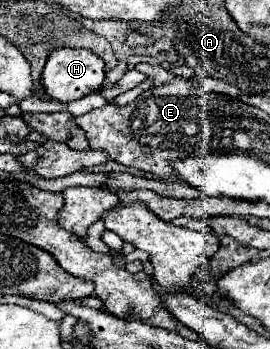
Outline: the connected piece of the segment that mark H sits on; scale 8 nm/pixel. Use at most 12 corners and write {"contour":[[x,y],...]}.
{"contour":[[57,48],[41,86],[71,102],[97,90],[105,62],[87,48]]}

